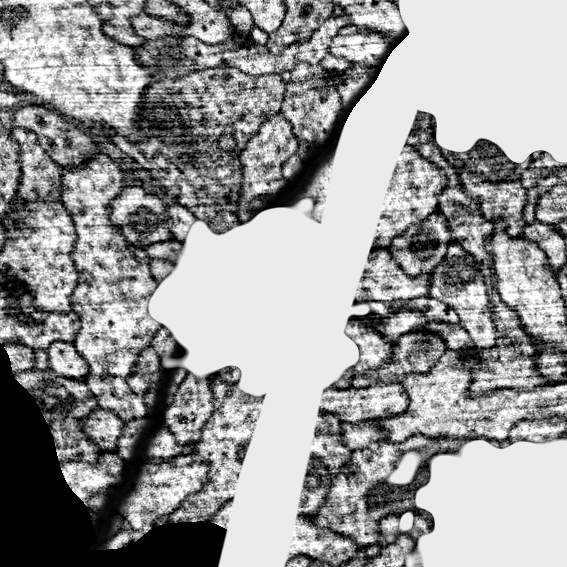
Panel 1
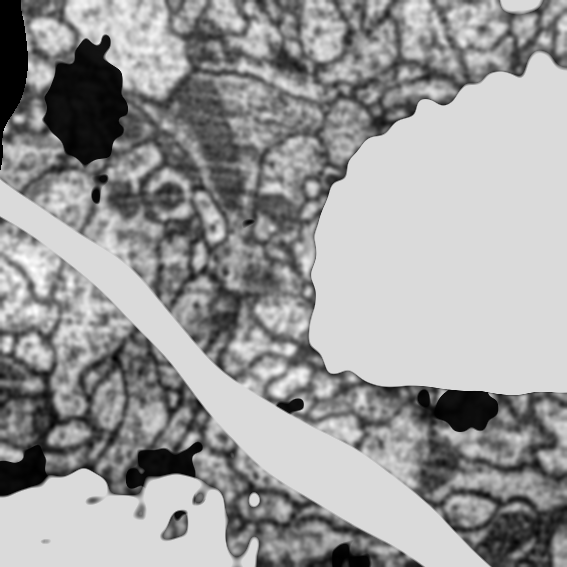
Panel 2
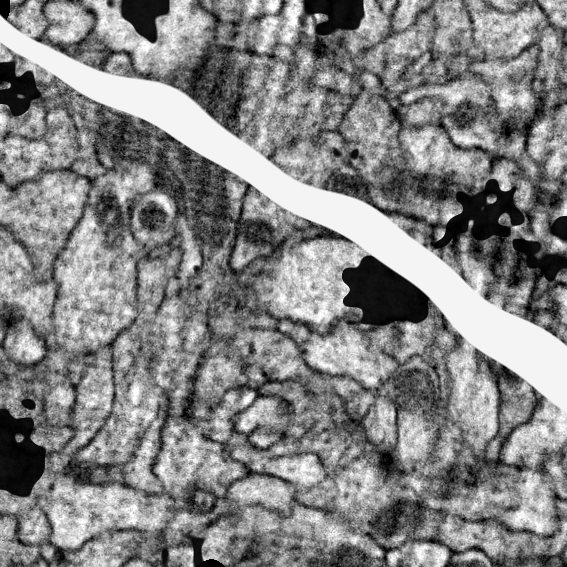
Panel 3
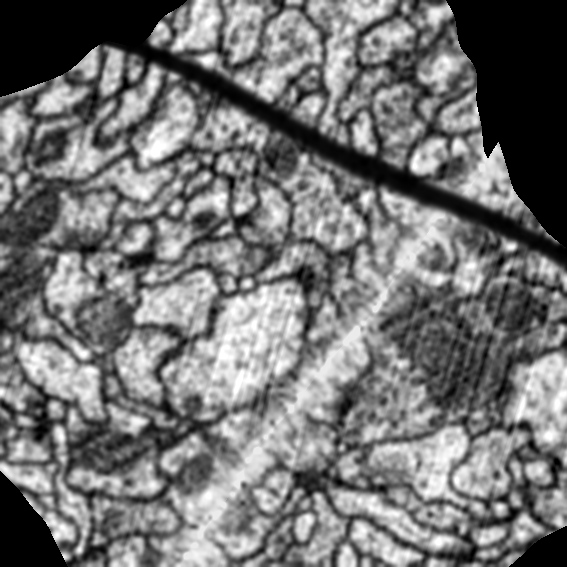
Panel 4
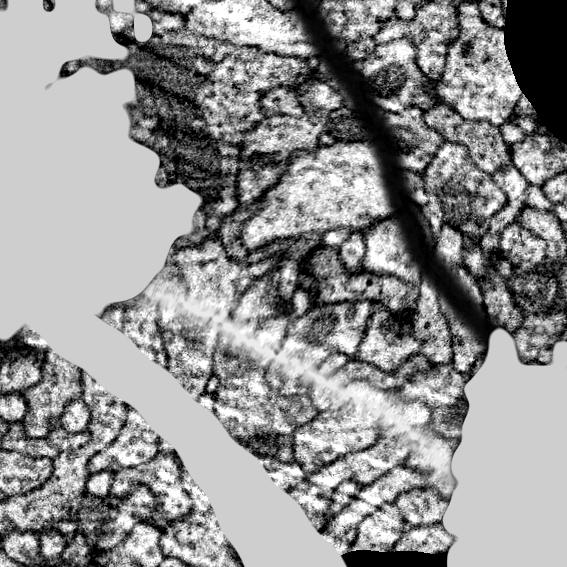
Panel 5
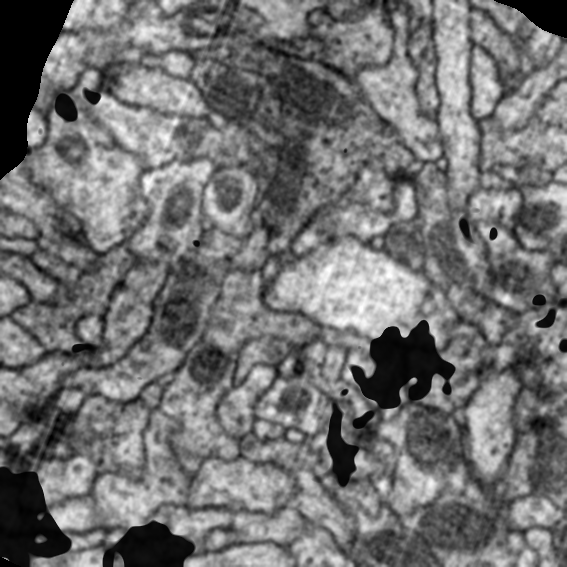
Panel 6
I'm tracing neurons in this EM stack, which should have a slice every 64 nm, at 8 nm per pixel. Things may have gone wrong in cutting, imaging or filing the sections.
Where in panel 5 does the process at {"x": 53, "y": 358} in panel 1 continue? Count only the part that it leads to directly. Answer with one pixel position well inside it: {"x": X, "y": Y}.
{"x": 16, "y": 376}

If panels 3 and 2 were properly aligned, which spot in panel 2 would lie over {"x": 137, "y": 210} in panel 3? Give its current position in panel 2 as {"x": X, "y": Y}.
{"x": 153, "y": 195}

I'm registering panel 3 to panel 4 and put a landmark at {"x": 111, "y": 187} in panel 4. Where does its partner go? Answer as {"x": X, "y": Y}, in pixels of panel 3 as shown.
{"x": 333, "y": 491}

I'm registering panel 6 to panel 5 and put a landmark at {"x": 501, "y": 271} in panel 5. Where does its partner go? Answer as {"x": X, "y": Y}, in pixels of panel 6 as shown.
{"x": 541, "y": 437}

